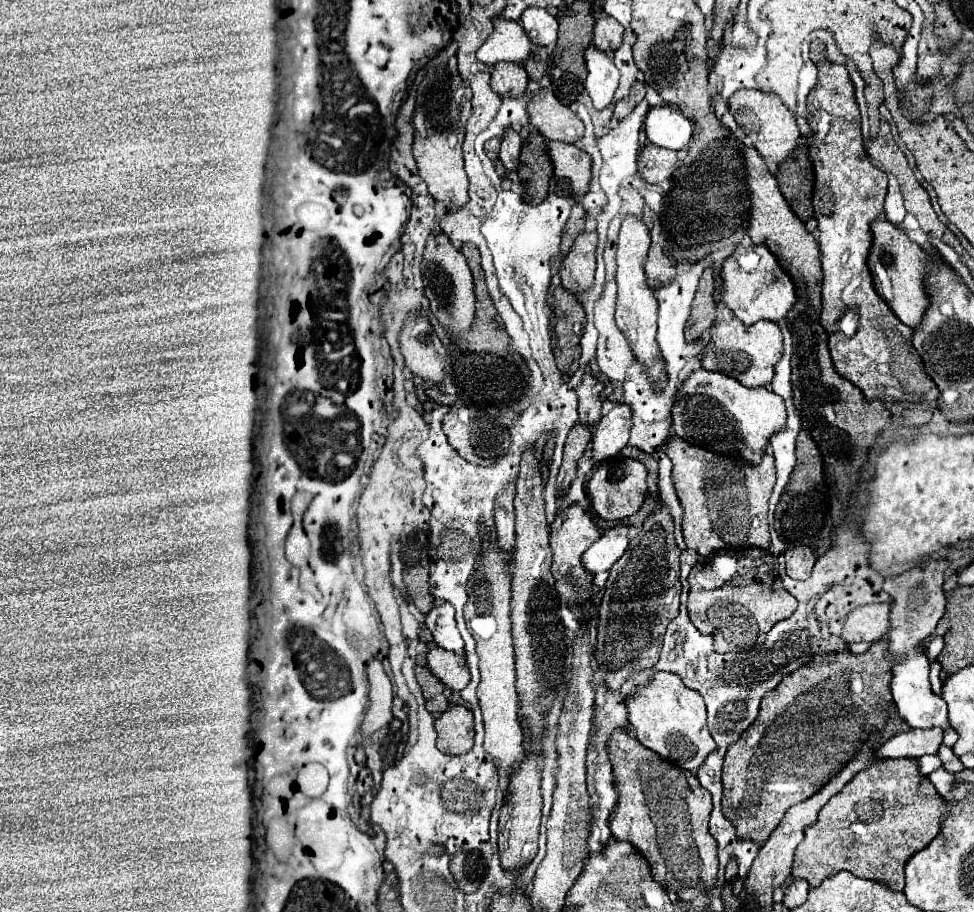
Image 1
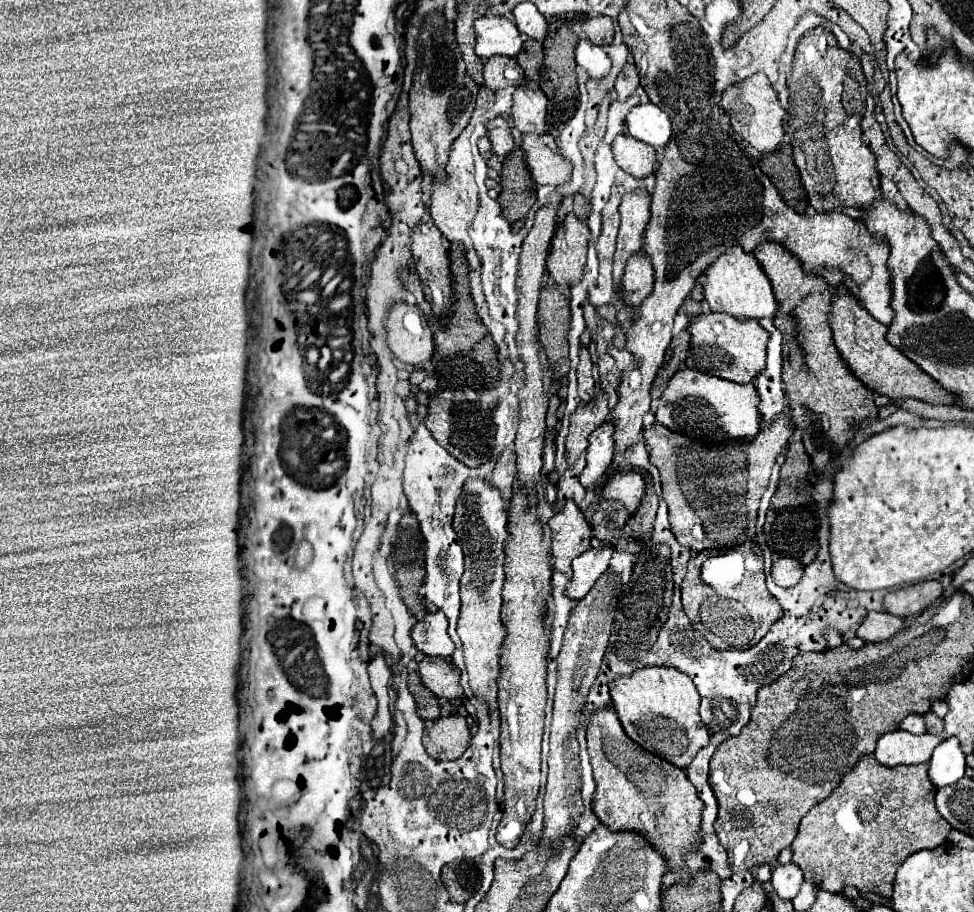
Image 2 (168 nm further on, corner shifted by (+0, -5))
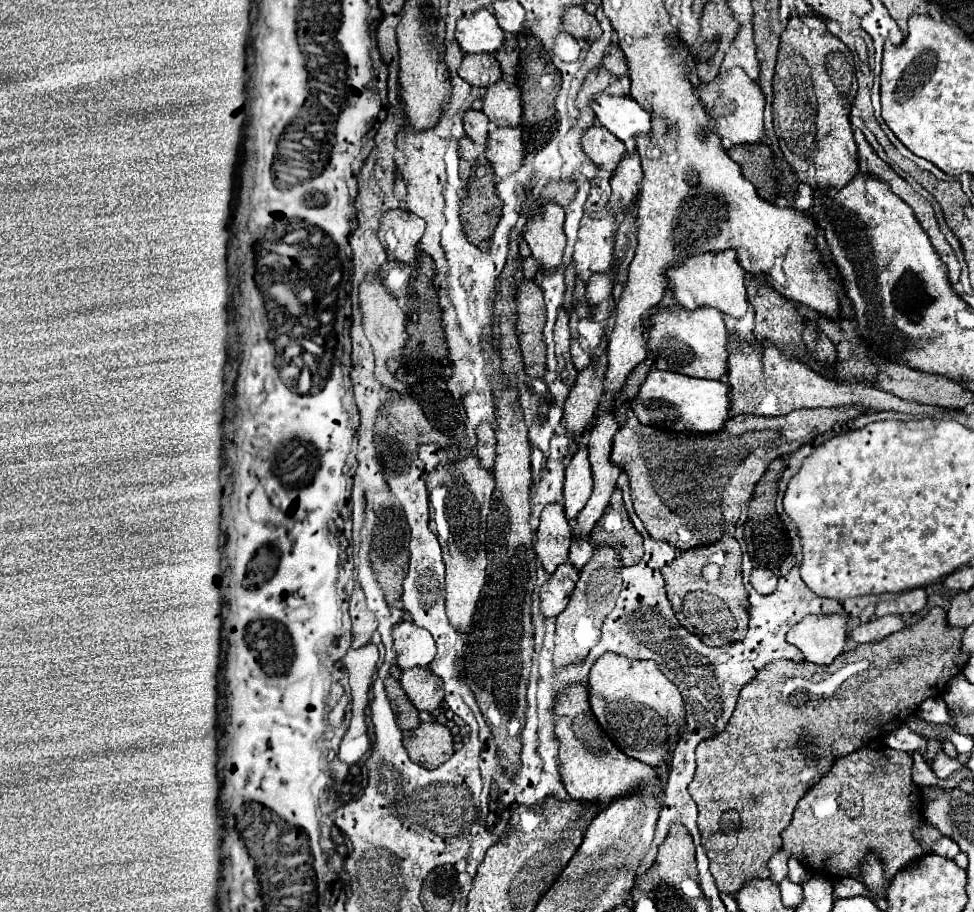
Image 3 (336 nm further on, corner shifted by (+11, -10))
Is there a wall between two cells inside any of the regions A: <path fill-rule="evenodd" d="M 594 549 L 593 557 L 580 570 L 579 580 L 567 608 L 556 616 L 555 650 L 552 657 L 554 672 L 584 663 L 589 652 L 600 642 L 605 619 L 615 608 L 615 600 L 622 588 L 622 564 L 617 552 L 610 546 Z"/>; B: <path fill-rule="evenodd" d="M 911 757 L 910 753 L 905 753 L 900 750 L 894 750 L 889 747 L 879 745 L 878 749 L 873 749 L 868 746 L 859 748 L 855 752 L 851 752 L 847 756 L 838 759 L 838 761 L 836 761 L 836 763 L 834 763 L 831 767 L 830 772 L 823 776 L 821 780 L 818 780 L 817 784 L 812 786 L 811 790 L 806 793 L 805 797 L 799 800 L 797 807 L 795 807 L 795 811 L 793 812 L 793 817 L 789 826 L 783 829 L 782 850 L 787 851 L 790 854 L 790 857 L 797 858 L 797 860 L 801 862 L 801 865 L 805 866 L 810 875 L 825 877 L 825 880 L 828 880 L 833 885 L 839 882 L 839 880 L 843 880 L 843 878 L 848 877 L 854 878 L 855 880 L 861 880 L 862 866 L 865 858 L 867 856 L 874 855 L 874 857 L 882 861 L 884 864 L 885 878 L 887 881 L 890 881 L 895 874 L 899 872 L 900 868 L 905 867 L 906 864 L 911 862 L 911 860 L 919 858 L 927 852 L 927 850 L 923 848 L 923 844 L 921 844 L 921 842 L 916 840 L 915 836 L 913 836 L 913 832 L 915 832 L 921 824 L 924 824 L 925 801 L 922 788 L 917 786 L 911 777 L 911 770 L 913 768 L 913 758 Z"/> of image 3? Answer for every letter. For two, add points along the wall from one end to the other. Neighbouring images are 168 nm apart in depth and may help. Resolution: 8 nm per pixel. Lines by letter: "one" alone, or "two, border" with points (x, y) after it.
A: one
B: one

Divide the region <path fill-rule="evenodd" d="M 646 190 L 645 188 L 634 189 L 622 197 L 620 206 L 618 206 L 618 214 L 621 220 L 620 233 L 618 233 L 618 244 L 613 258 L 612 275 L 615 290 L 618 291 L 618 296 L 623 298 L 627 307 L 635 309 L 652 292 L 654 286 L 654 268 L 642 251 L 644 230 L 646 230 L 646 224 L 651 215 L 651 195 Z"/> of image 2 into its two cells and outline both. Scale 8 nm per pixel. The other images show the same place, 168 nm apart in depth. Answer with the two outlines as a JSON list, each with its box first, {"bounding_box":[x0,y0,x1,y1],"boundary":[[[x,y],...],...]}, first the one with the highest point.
[{"bounding_box":[612,188,651,291],"boundary":[[[640,188],[625,193],[618,206],[621,223],[612,270],[616,291],[619,290],[626,261],[631,255],[642,250],[644,230],[646,230],[646,224],[651,215],[651,195],[646,190]]]},{"bounding_box":[618,251,654,308],"boundary":[[[643,251],[631,255],[621,277],[618,296],[623,298],[627,307],[638,308],[654,286],[654,268]]]}]

